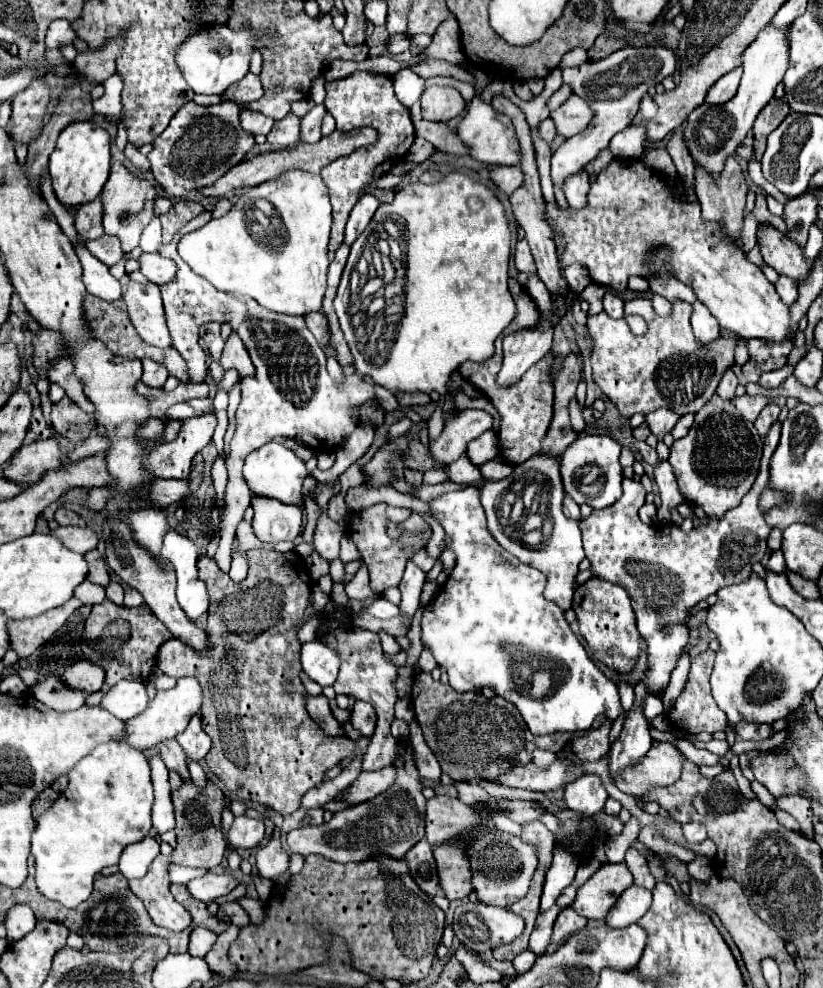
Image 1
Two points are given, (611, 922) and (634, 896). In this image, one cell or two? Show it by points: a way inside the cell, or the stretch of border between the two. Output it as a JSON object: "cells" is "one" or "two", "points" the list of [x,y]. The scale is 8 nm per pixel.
{"cells":"one","points":[[625,911]]}

